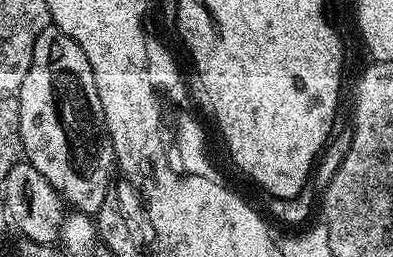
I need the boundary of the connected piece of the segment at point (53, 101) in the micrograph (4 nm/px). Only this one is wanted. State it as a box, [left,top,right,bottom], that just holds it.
[17,25,117,216]

